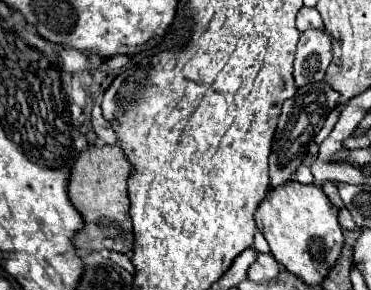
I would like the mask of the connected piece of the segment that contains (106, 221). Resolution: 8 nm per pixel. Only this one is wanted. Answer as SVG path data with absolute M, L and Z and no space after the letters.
M91 145L73 163L67 181L67 195L73 207L83 217L83 229L73 237L73 245L79 251L121 251L129 253L133 247L133 229L129 219L127 175L129 163L117 145Z

